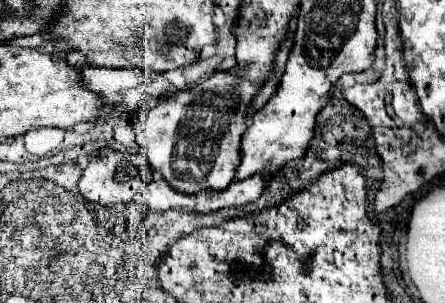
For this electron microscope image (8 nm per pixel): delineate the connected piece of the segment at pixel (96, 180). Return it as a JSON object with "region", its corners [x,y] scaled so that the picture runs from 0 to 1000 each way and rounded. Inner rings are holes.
{"region":[[[254,492],[227,498],[218,518],[209,518],[187,564],[178,591],[178,630],[196,663],[218,663],[227,677],[267,677],[285,670],[312,637],[312,624],[339,597],[339,551],[321,505],[258,505]]]}

